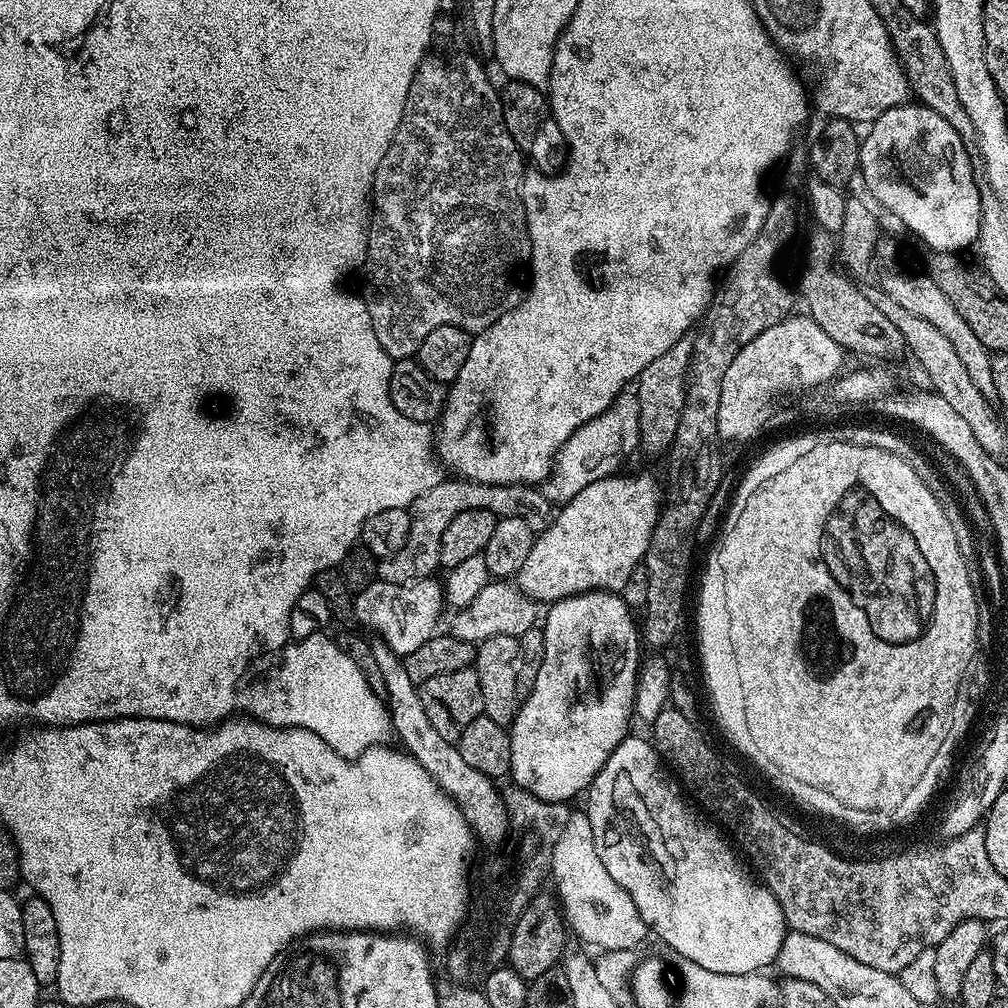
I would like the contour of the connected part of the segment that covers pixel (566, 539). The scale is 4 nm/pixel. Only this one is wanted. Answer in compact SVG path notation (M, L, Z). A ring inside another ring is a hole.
M648 472L637 476L617 474L598 482L590 482L586 490L578 490L568 504L551 517L550 523L537 535L526 562L517 570L514 584L535 602L555 602L577 596L583 592L614 592L619 594L630 578L630 570L641 564L650 546L654 526L662 507L662 484Z

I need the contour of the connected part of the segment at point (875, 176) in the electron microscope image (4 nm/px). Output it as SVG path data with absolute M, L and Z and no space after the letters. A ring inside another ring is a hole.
M912 102L902 104L898 108L886 110L886 114L882 114L877 120L872 121L867 132L868 137L865 135L860 145L860 167L858 172L861 177L864 175L864 184L872 191L873 198L876 199L890 215L897 216L897 218L925 244L923 246L925 249L933 252L955 252L957 254L963 253L963 248L971 249L978 238L982 192L976 189L976 176L972 173L972 160L968 157L967 150L964 149L964 144L966 144L965 137L958 135L954 130L954 126L947 124L938 114L921 110Z

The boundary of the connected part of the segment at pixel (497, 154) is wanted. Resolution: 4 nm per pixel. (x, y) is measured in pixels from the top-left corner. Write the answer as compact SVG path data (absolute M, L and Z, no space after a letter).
M464 56L457 64L448 65L444 65L440 60L425 58L414 74L414 82L410 82L410 94L406 98L402 122L394 134L390 150L386 150L386 158L382 158L378 166L370 197L374 212L380 215L380 220L371 221L370 231L366 236L368 273L364 276L362 295L370 310L378 342L393 361L399 362L415 357L423 339L438 326L460 327L462 331L475 334L498 322L502 314L514 310L524 299L526 277L532 263L532 243L524 203L520 197L520 185L524 183L526 175L524 160L520 156L523 156L522 149L516 145L514 138L510 138L506 130L506 122L502 118L500 92L492 85L487 70L472 56Z

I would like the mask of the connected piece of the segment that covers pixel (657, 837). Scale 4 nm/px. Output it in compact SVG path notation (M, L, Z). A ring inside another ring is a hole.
M635 734L625 736L624 741L610 754L610 758L606 758L600 773L592 779L592 784L586 793L586 799L588 799L586 815L590 822L590 834L594 834L594 850L598 850L598 858L602 860L602 866L606 866L606 874L610 874L610 878L614 882L618 882L618 886L622 886L622 890L626 890L626 894L630 894L642 922L649 928L651 935L653 937L656 935L662 943L669 944L677 952L677 957L680 960L694 962L698 966L702 966L702 970L714 970L714 974L750 974L764 970L768 963L771 962L772 964L779 957L780 946L786 935L782 906L778 906L778 902L769 888L753 879L747 867L745 867L746 869L743 868L745 865L742 860L732 855L731 846L725 833L715 823L705 819L689 803L681 785L673 779L664 761L660 759L656 749L653 748L651 739L644 737L643 740L642 737L635 736Z

